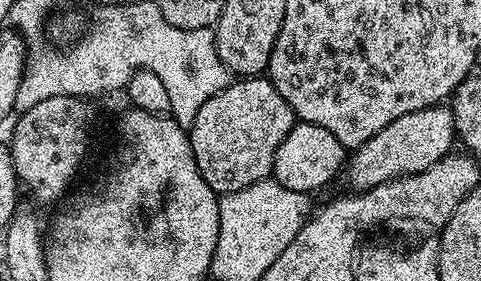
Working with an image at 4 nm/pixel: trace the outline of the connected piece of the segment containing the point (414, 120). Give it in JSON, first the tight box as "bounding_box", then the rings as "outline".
{"bounding_box":[345,106,457,192],"outline":[[[450,106],[426,107],[405,117],[397,117],[381,133],[369,137],[360,147],[350,152],[345,163],[345,176],[352,192],[368,191],[401,175],[421,175],[430,172],[437,161],[441,161],[452,150],[451,142],[457,139],[455,118]]]}

